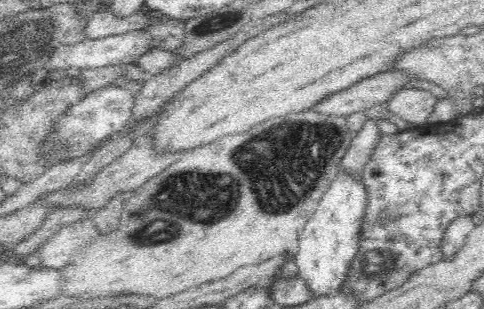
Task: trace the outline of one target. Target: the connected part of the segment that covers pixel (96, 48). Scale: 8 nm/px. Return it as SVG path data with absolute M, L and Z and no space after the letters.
M132 30L123 34L106 36L105 38L86 38L75 44L61 44L61 46L57 46L46 65L46 69L48 71L80 69L83 72L85 69L133 64L145 52L148 52L149 46L151 46L151 35L141 30Z

